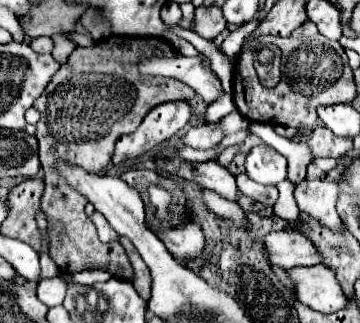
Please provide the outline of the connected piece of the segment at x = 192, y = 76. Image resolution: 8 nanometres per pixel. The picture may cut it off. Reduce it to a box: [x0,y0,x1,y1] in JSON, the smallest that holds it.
[139,56,223,104]

